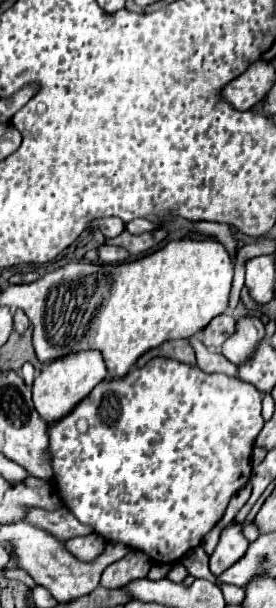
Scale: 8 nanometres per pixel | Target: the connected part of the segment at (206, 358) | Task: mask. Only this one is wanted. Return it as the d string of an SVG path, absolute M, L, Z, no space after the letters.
M192 336L188 338L190 340L190 346L194 348L196 352L196 362L198 366L204 370L204 372L222 372L222 374L230 374L230 376L236 376L236 366L226 360L222 354L218 352L210 352L202 346L200 338L198 336Z

